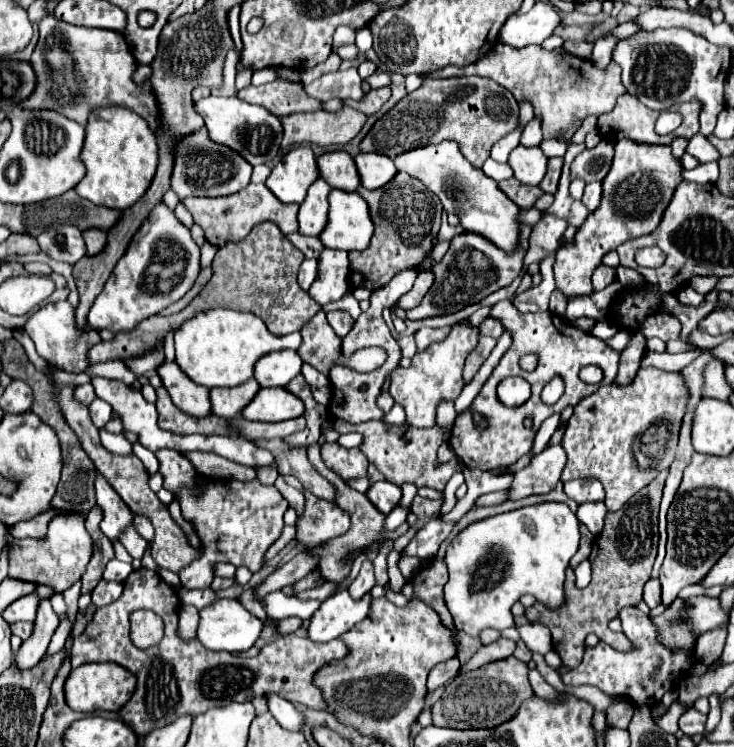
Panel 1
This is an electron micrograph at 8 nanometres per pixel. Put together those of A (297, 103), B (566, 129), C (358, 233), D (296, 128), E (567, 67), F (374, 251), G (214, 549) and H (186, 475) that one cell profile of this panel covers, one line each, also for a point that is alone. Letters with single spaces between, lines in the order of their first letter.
A
B E
C
D
F
G H

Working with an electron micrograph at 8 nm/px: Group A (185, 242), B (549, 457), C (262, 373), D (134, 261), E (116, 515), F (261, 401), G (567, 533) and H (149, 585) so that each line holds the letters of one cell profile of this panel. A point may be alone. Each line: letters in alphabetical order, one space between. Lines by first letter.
A D
B
C
E
F
G
H

